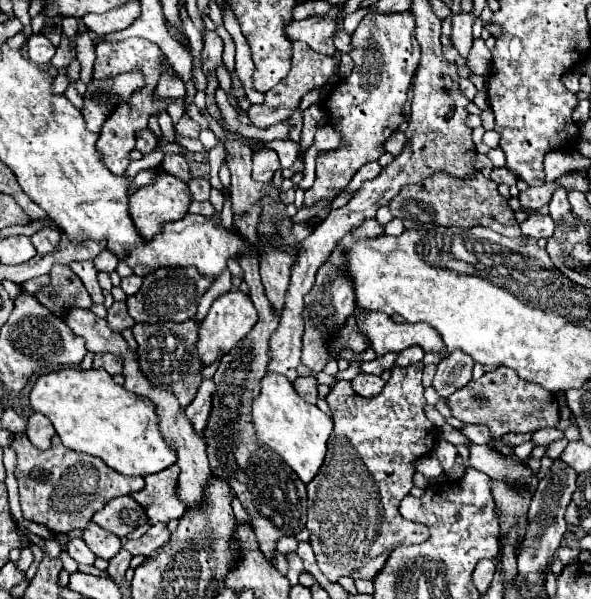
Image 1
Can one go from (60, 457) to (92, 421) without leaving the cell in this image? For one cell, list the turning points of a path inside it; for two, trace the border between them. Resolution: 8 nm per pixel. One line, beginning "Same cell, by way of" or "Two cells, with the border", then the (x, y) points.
Two cells, with the border (56, 435), (61, 438), (62, 444), (67, 449), (97, 456), (108, 466), (126, 476), (144, 477)

